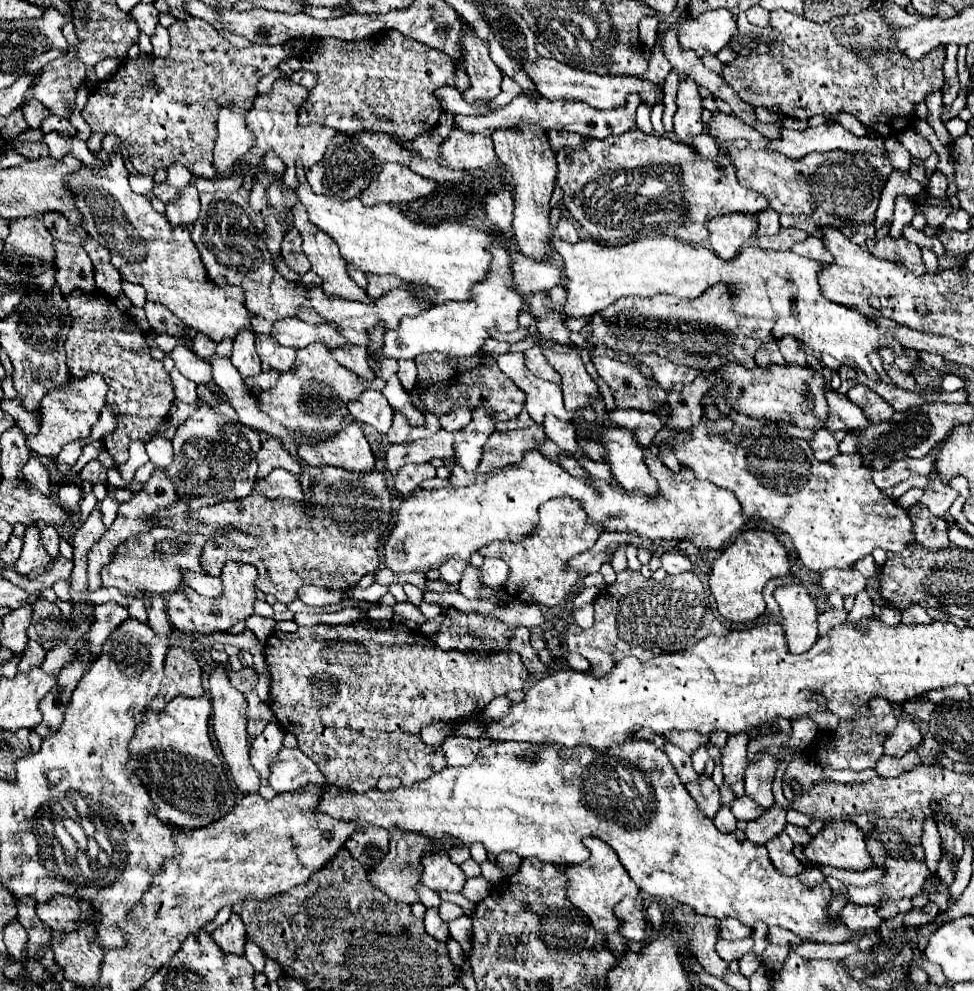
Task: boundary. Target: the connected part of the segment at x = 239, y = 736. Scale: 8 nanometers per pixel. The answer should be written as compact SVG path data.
M212 666L210 670L210 676L208 676L208 690L210 690L210 696L212 696L212 722L214 722L214 736L218 740L218 746L222 750L222 756L224 756L224 762L238 786L238 790L242 794L250 794L250 792L258 792L260 788L260 774L254 770L254 766L250 764L250 758L248 758L248 732L246 732L246 722L248 722L248 716L246 716L246 698L244 694L240 694L228 680L228 674L222 666Z

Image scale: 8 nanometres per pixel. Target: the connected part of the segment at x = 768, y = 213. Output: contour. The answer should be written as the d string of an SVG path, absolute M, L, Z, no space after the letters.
M768 208L760 214L756 214L756 230L754 230L754 236L774 236L780 232L780 222L778 222L778 214L776 210Z

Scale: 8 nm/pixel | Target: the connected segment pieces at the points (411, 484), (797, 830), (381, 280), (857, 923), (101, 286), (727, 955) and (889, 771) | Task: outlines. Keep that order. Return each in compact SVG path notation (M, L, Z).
M426 462L426 464L406 464L404 468L400 468L396 480L394 480L394 488L400 494L412 494L414 490L420 488L424 478L432 478L436 476L436 468Z
M788 824L784 828L788 832L788 836L792 838L794 844L800 844L800 846L806 846L814 836L808 832L808 828L800 828L800 826L794 826L794 824Z
M366 274L368 278L368 296L370 298L380 298L380 294L386 294L388 290L394 290L394 288L408 288L408 282L396 278L396 276L376 276L376 274Z
M848 902L842 912L840 918L844 920L844 924L850 930L872 930L872 928L880 928L880 924L884 922L878 916L878 904L854 904Z
M94 238L86 240L84 250L88 252L90 260L94 262L94 278L96 278L98 290L108 294L110 298L116 298L118 294L122 294L122 288L120 288L122 278L120 278L118 270L112 266L108 250L104 246L100 246Z
M748 936L744 940L734 940L734 942L728 942L728 940L718 940L716 944L716 952L718 956L722 956L722 960L726 962L732 962L732 960L740 960L746 952L750 952L754 948L754 940Z
M908 750L904 756L900 758L888 758L888 756L882 756L882 760L876 764L876 772L882 776L882 778L888 778L888 776L900 776L904 774L908 768L916 766L920 762L920 756L916 754L916 750Z

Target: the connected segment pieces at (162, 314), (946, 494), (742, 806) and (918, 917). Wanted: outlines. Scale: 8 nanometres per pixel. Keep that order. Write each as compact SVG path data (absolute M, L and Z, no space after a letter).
M146 302L144 304L146 310L146 318L150 322L150 328L158 334L166 332L170 336L174 336L182 346L192 346L192 338L194 338L194 330L188 328L180 318L176 318L172 312L166 310L166 306L160 304L152 304Z
M934 480L926 490L924 490L924 496L920 498L920 504L926 504L930 508L930 512L938 518L944 518L948 508L952 506L952 502L956 500L958 492L952 490L950 486L944 486L942 482Z
M746 794L744 796L734 796L732 804L730 804L730 810L734 812L734 816L738 820L752 820L752 818L760 818L760 814L764 812L762 806L758 806L752 798L748 798Z
M928 902L924 908L914 908L908 914L904 914L904 926L922 926L930 924L938 916L938 904Z

